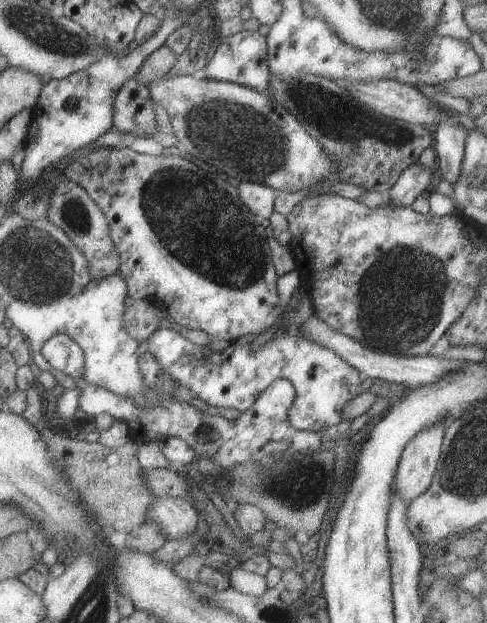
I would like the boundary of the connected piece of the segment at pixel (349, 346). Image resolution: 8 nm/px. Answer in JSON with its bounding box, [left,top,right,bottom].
[292,315,468,389]

